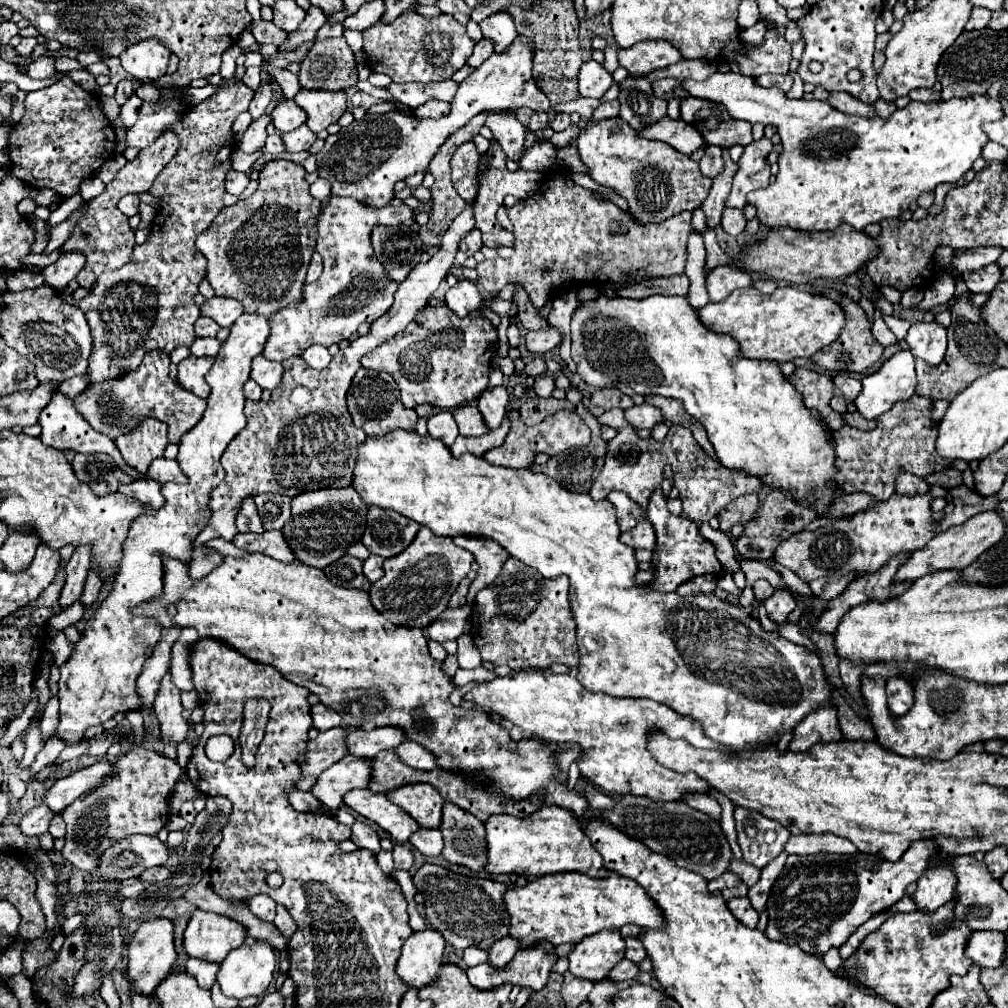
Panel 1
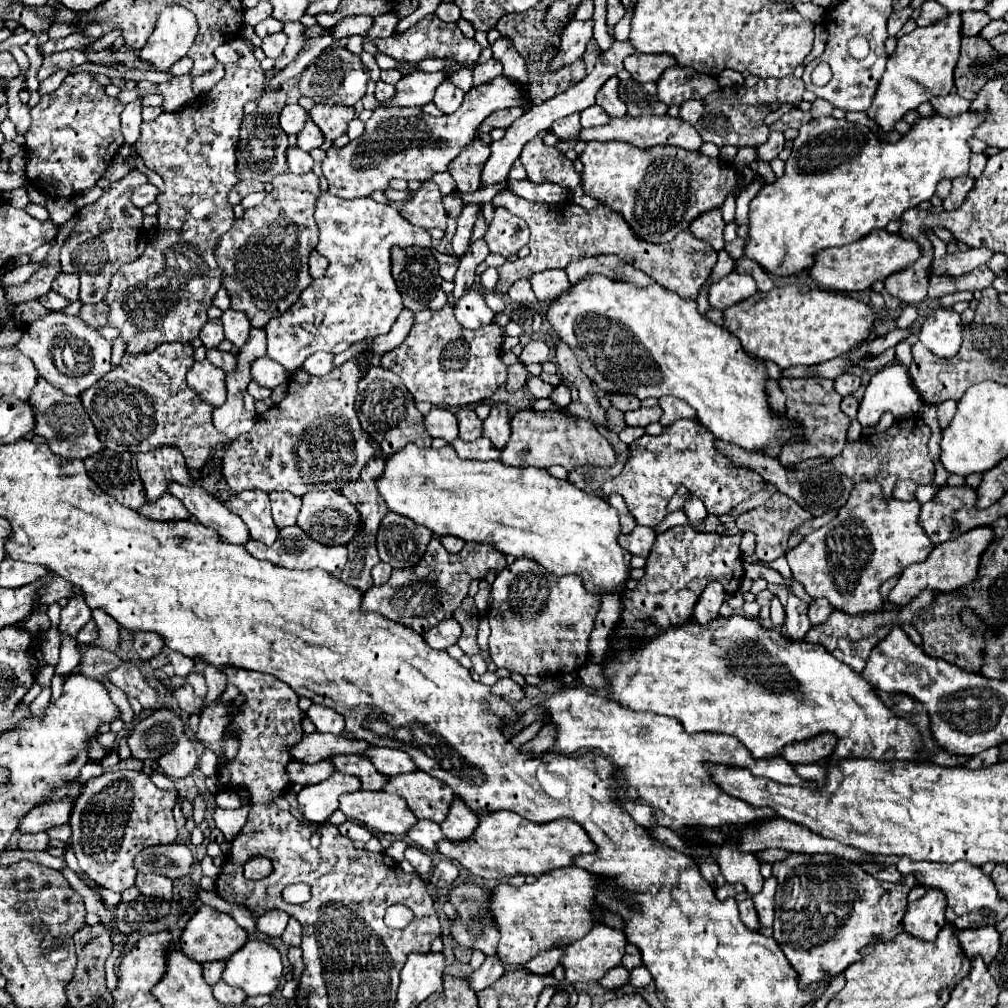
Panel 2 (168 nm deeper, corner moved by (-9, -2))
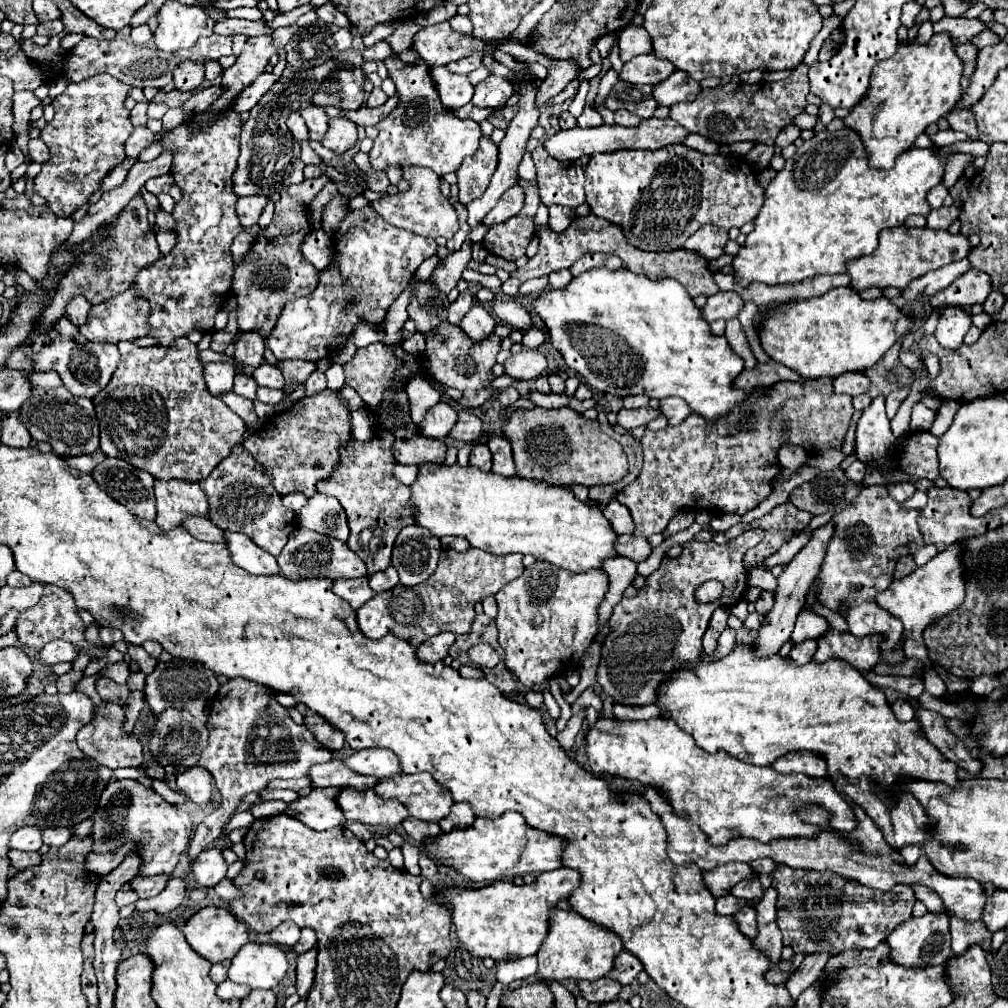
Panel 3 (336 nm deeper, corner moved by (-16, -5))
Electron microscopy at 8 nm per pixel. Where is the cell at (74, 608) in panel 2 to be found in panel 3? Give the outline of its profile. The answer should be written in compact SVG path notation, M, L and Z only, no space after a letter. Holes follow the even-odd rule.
M56 638L48 642L40 652L42 664L58 664L58 662L74 662L78 658L78 650L72 642L66 642L62 638Z

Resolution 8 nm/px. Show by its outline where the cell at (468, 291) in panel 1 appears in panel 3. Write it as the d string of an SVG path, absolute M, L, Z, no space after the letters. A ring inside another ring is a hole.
M474 304L468 314L462 318L460 328L476 342L480 342L482 338L486 338L488 334L492 334L496 326L496 318L482 306L482 304Z

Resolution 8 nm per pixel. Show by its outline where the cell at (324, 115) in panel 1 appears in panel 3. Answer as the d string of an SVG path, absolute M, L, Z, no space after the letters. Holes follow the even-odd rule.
M344 116L330 118L328 132L322 138L322 146L326 146L326 148L334 150L336 154L340 154L340 152L346 152L346 150L354 148L356 142L358 142L358 132L356 132L354 122L350 122Z

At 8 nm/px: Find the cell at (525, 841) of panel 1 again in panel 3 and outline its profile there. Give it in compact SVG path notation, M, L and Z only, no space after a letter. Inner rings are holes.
M504 812L500 818L476 818L468 830L454 830L442 834L440 840L428 842L426 850L444 866L456 868L474 882L492 884L498 880L512 880L514 876L548 872L562 866L564 838L540 832L524 822L518 812Z

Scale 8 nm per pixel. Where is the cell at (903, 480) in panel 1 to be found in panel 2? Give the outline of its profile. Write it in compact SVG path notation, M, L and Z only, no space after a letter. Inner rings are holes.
M901 481L901 483L897 483L897 487L893 491L893 499L913 501L915 499L915 489L917 489L917 483L913 483L913 481Z

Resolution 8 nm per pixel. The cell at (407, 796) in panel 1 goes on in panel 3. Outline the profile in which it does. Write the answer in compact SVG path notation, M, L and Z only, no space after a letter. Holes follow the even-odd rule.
M428 772L420 774L400 774L396 778L384 778L376 784L376 794L384 798L398 798L408 806L410 814L420 820L440 822L450 814L454 804L452 792L448 792L440 782Z

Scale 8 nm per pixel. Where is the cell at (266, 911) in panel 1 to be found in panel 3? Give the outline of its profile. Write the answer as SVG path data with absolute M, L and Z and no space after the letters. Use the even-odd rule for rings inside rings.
M292 920L282 922L270 932L270 940L280 946L294 946L298 938L300 938L300 926L296 926Z

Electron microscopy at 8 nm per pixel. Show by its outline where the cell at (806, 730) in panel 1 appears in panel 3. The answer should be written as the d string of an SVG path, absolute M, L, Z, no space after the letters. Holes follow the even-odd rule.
M810 750L788 752L788 754L784 754L784 758L778 758L772 766L776 770L780 770L782 774L802 772L802 774L814 776L814 778L826 776L826 760L820 754L814 754Z

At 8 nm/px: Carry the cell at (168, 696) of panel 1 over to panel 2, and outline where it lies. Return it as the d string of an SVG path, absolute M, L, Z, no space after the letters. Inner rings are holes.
M183 735L177 741L175 749L159 759L159 765L161 765L161 771L169 777L189 777L189 775L193 775L193 771L199 765L197 749L187 739L187 735Z

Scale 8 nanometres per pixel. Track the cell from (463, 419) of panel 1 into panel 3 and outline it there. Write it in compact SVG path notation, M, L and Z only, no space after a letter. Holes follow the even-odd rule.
M468 410L458 412L458 422L452 428L452 438L458 442L472 442L482 434L482 420Z

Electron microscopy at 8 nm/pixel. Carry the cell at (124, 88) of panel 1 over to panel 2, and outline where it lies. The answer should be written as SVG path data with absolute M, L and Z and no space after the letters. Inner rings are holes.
M141 99L127 103L125 111L121 113L121 133L127 145L133 145L141 135Z

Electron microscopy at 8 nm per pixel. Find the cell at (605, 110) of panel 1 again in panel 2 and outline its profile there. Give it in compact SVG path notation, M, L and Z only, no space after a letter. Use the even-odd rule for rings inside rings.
M593 105L593 107L587 107L585 111L579 113L579 123L581 127L597 127L597 125L605 125L609 123L611 117L605 115L605 111L599 107L599 105Z

